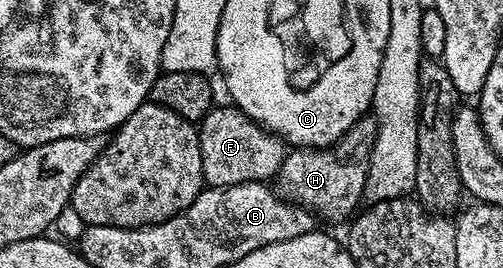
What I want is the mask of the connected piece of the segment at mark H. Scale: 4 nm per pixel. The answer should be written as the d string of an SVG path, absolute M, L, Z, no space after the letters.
M367 115L361 117L336 145L328 149L291 148L278 172L277 188L291 202L309 209L315 218L349 222L362 205L361 201L364 201L366 180L370 174L370 156L376 143L377 130L378 124L374 122L373 116Z

